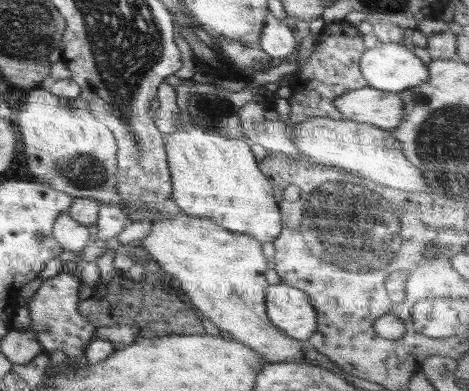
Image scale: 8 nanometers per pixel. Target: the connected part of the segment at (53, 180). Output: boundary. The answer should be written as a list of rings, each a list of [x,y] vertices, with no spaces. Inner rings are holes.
[[[42,87],[31,88],[23,101],[17,111],[17,129],[27,171],[33,179],[75,198],[121,205],[117,191],[118,147],[112,132],[89,110],[72,108]]]

